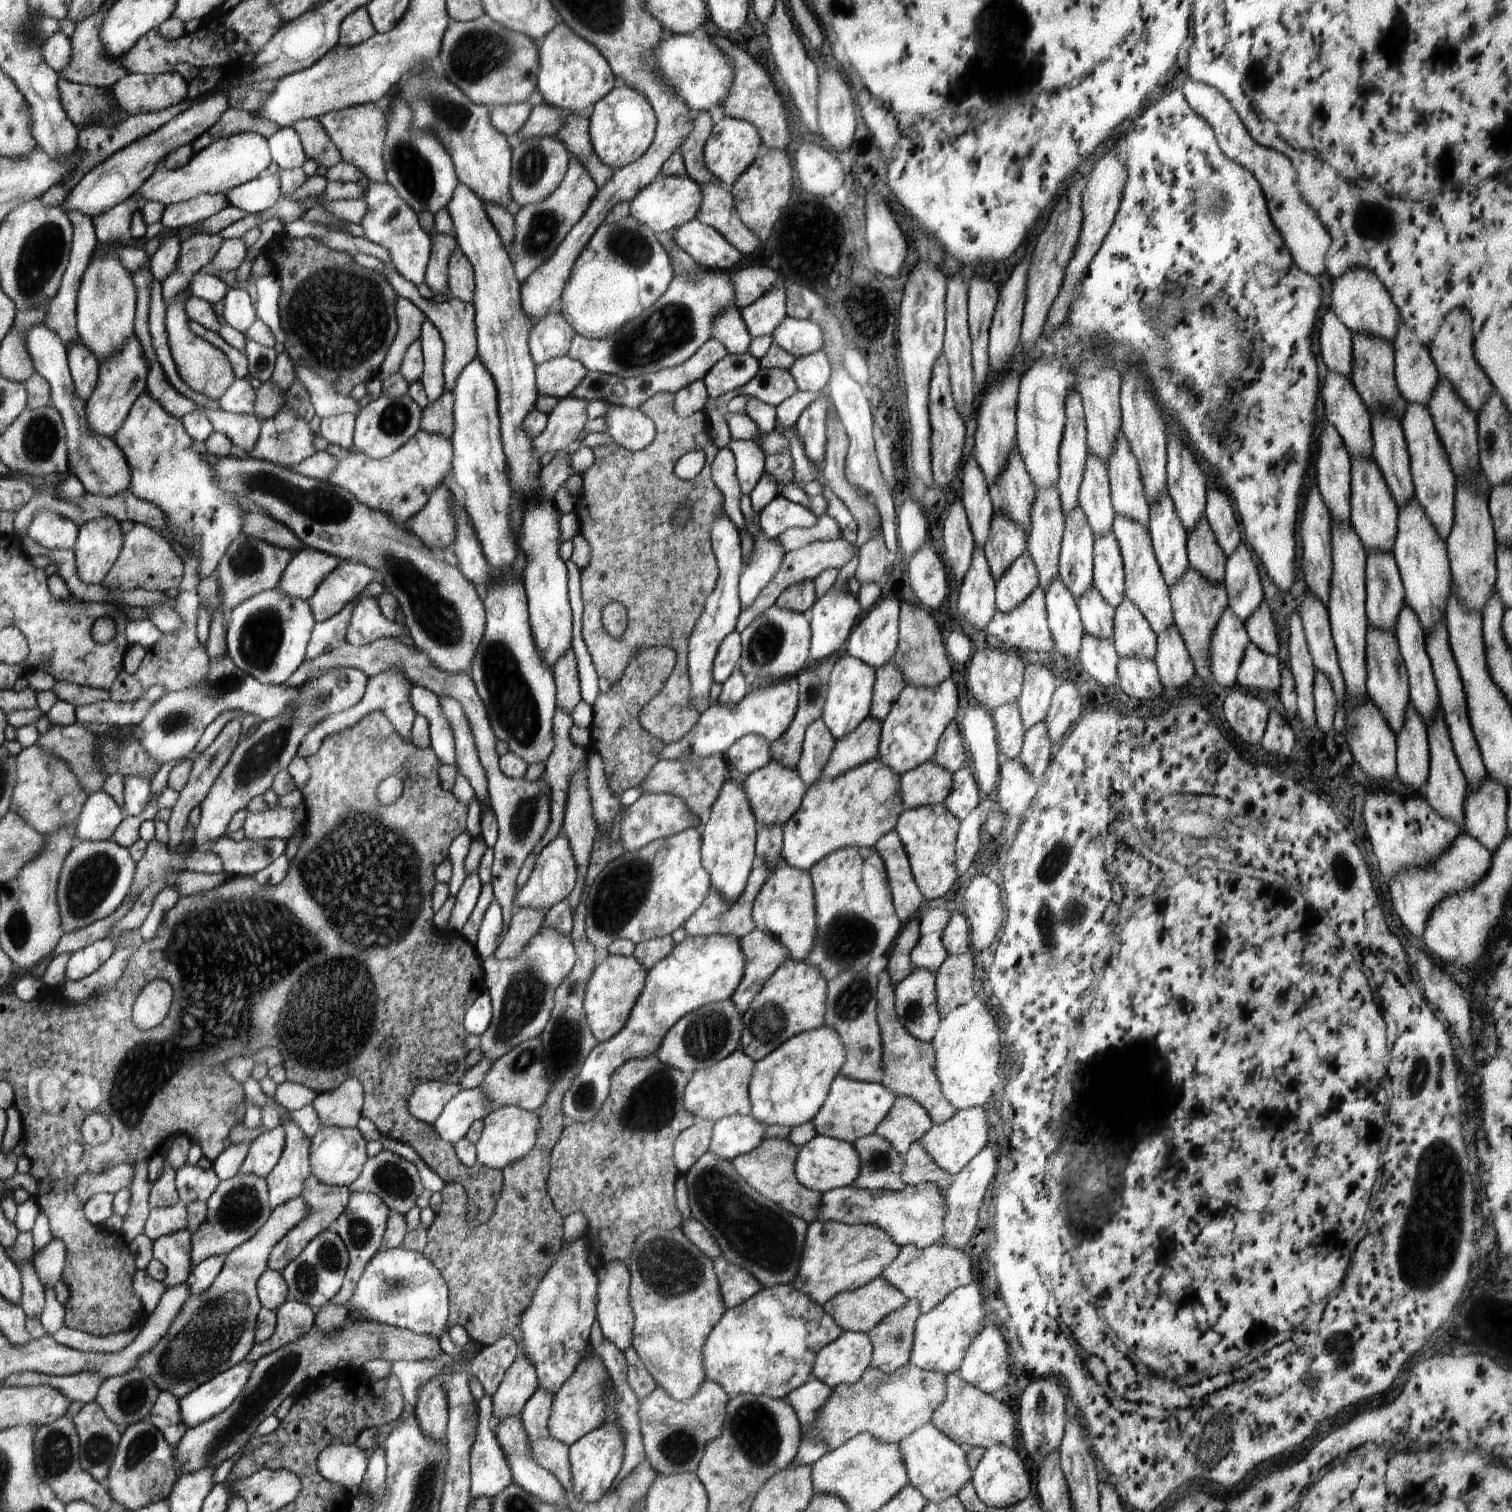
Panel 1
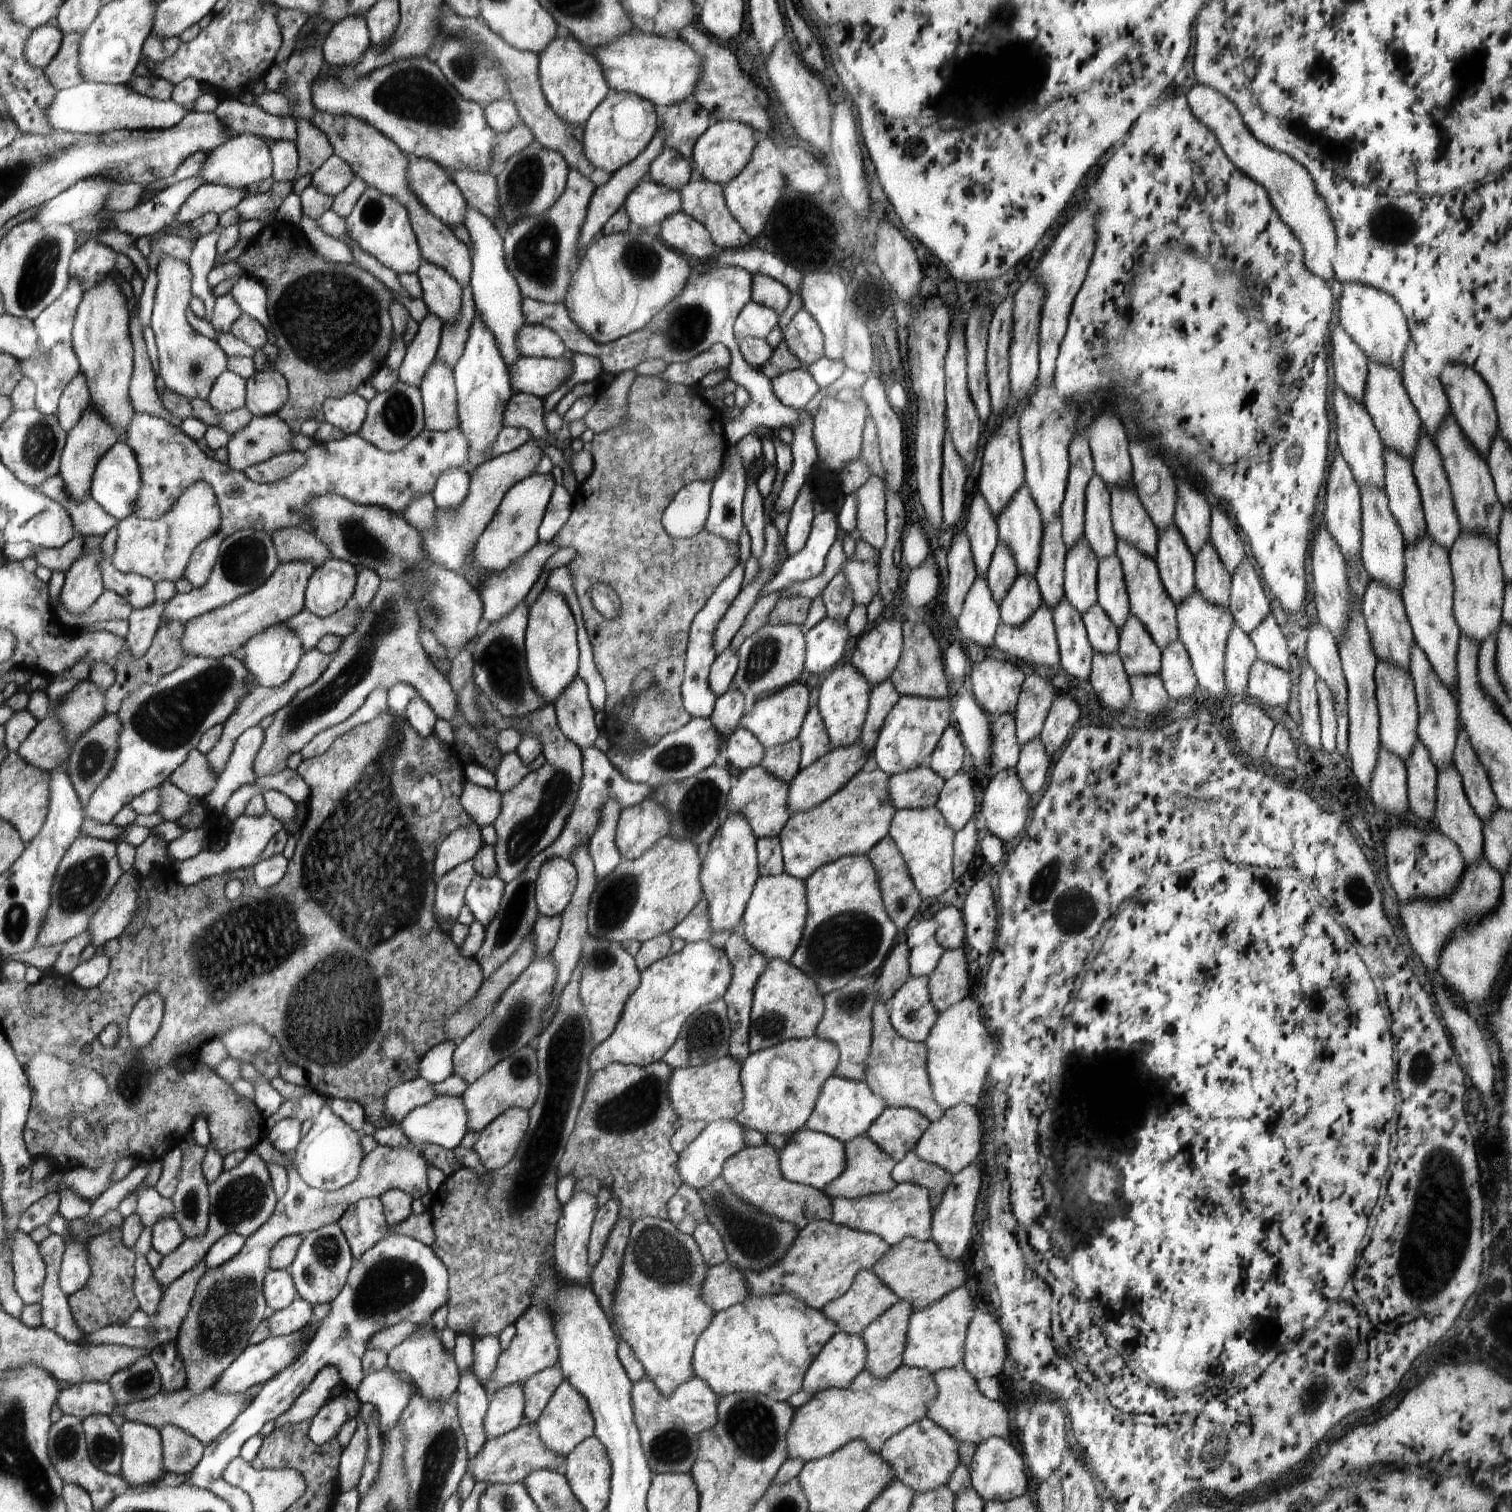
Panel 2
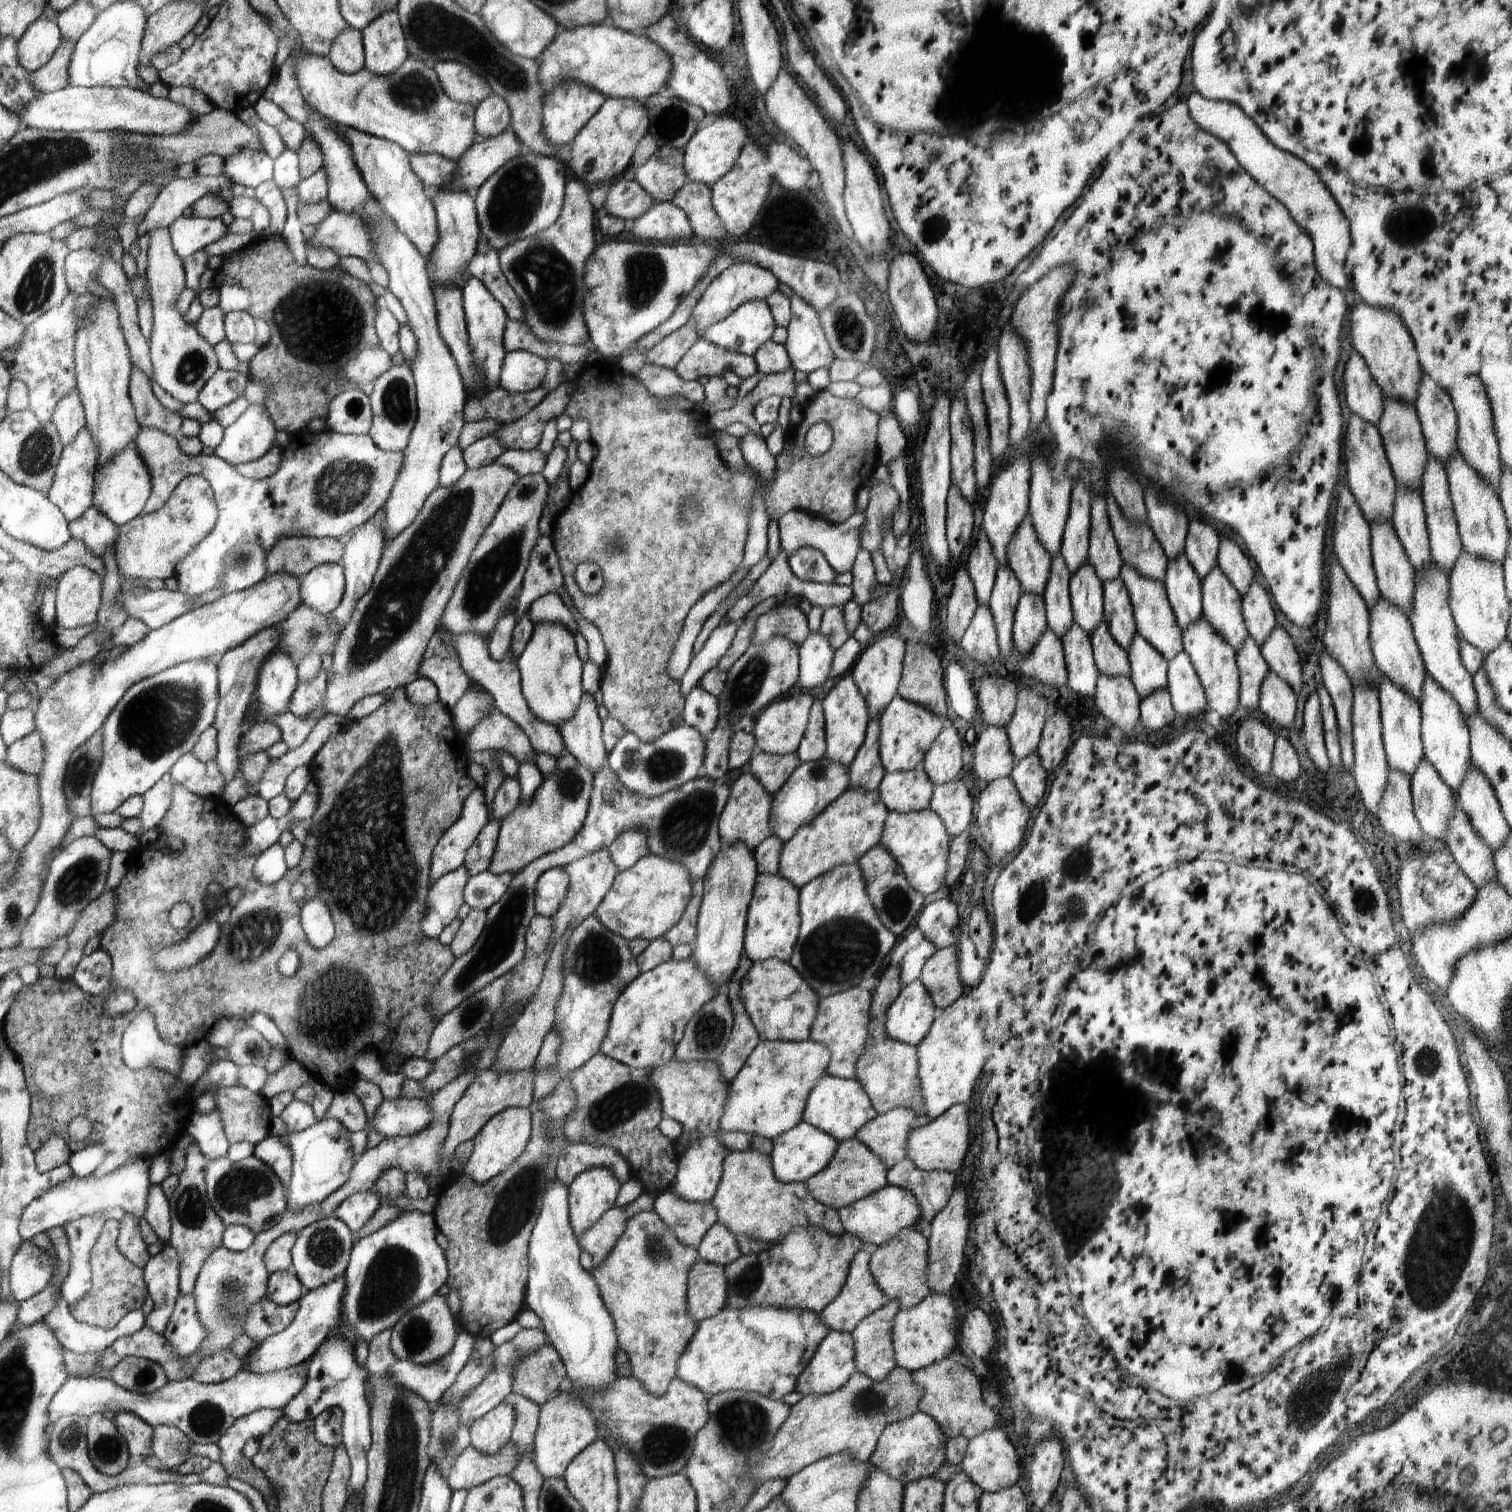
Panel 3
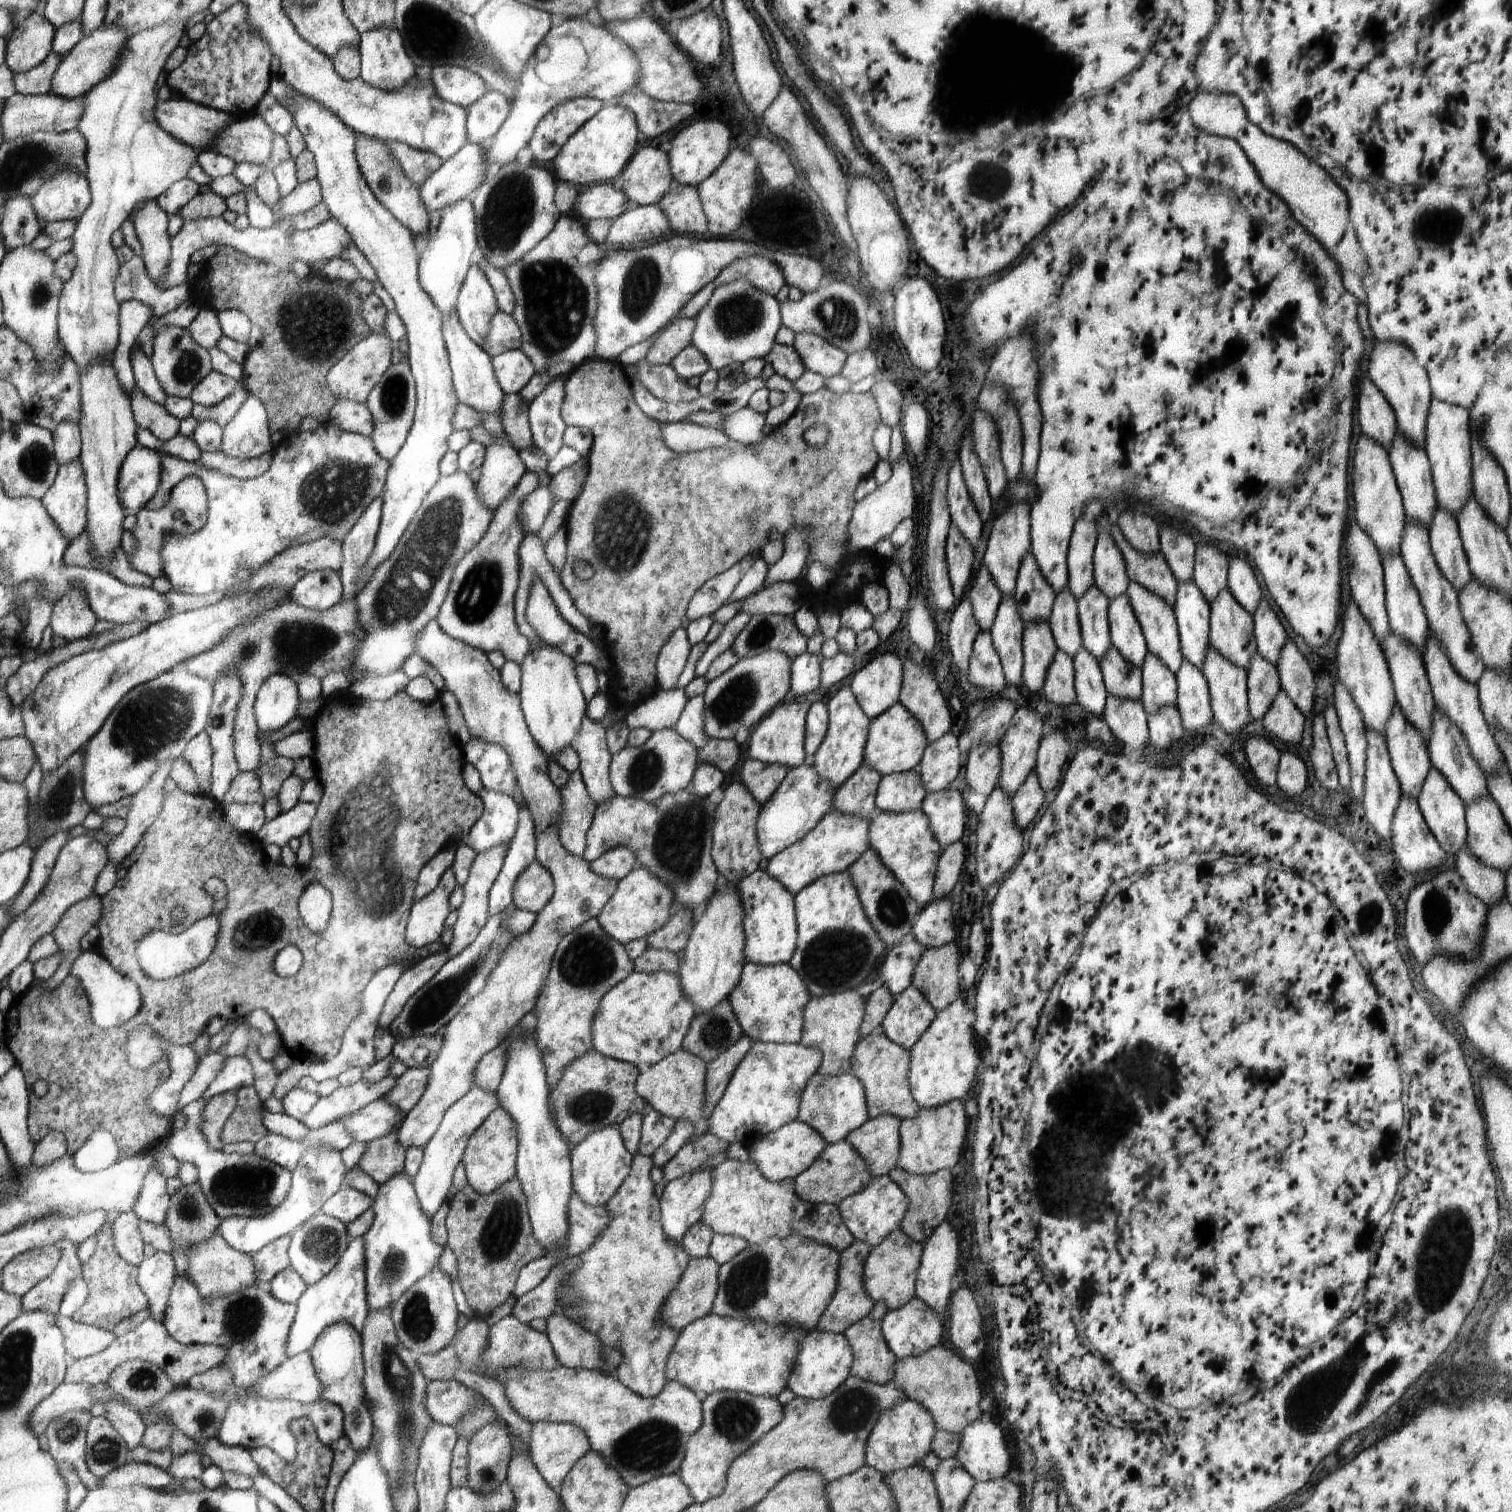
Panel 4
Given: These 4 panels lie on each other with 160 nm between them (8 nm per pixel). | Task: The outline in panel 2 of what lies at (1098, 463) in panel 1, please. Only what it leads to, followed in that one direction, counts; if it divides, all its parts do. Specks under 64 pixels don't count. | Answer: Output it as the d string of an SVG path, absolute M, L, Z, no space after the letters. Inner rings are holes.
M1094 473L1086 487L1083 536L1098 560L1116 552L1117 538L1111 521L1110 501L1107 484Z

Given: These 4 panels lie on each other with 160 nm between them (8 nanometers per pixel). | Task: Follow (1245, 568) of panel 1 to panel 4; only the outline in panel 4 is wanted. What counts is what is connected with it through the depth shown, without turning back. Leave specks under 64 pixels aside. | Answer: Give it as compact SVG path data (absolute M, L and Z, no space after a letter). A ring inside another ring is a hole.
M1263 596L1252 616L1255 624L1257 653L1276 666L1282 645L1288 640L1286 631L1278 621L1276 613L1270 608L1268 600Z

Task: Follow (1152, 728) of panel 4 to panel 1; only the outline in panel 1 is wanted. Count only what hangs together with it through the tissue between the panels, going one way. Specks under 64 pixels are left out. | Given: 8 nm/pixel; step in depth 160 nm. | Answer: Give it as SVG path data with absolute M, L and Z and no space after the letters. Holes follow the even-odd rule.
M1120 659L1117 677L1120 688L1138 700L1157 700L1162 692L1163 684L1154 660Z

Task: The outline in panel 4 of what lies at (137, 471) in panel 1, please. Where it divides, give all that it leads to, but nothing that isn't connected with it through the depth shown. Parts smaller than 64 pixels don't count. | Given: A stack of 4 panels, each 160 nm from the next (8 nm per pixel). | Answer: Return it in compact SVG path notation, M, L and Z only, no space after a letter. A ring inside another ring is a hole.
M334 424L320 425L319 428L316 428L314 432L302 432L302 431L293 431L285 435L283 442L279 444L277 448L273 450L273 457L268 467L268 470L257 476L253 479L239 479L230 475L225 475L222 470L218 470L214 467L209 467L204 463L198 461L187 461L186 459L178 458L176 455L171 455L168 453L158 452L161 462L161 481L156 491L156 494L147 502L147 508L150 510L161 509L162 506L165 506L166 502L169 501L169 498L172 496L172 490L176 488L184 478L190 475L197 476L204 485L209 505L208 505L208 518L206 526L198 534L193 534L192 537L185 539L171 539L163 549L163 559L166 562L164 574L172 584L173 592L183 592L186 594L210 594L210 592L228 592L232 589L234 585L238 584L248 576L256 573L262 565L268 565L270 561L273 560L277 554L284 552L290 547L302 544L302 543L311 543L312 541L317 541L322 537L330 537L331 539L342 541L349 534L349 530L356 524L358 518L362 516L362 513L368 505L375 499L381 496L384 492L385 482L387 480L387 474L390 470L390 462L385 458L382 458L382 455L379 454L376 446L374 446L373 439L367 437L366 435L361 435L358 433L349 433L343 430L340 430Z

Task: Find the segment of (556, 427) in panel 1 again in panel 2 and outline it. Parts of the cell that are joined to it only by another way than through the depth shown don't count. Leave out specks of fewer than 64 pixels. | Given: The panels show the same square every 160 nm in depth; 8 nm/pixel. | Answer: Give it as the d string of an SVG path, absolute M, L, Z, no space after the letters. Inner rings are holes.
M566 421L562 422L562 426L560 426L560 429L556 433L550 433L544 438L537 438L533 437L528 442L525 442L522 446L519 446L516 448L516 450L498 455L497 457L492 457L489 461L486 461L480 466L477 466L476 469L473 470L472 473L470 473L469 479L469 491L468 496L466 496L465 500L459 504L459 506L454 511L438 511L437 510L437 524L432 528L428 529L426 532L421 532L422 538L423 538L423 547L425 548L425 551L427 552L427 555L435 562L440 563L443 567L446 567L447 569L450 569L451 571L460 573L463 572L463 568L465 566L465 556L472 550L474 550L475 542L478 540L478 537L482 534L482 531L489 525L489 522L496 516L498 507L500 506L501 500L504 498L504 495L507 493L507 490L510 490L512 486L514 486L517 482L520 482L522 479L524 479L527 476L530 476L532 473L536 473L536 469L538 468L539 462L542 460L543 455L546 455L543 451L544 448L546 448L548 445L556 446L557 448L560 448L562 451L565 449L570 448L570 445L567 446L558 446L555 443L558 440L564 440L566 442L572 441L571 438L571 430L569 429L570 424L568 424Z

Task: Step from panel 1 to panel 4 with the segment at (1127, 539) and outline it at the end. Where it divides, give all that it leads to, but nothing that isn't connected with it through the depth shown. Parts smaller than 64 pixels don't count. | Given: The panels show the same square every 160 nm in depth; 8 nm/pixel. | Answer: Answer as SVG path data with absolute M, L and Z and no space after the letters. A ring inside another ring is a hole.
M1129 581L1126 593L1140 623L1147 649L1176 674L1184 657L1180 650L1179 632L1173 606L1165 598L1159 597L1154 591L1148 590L1137 582Z

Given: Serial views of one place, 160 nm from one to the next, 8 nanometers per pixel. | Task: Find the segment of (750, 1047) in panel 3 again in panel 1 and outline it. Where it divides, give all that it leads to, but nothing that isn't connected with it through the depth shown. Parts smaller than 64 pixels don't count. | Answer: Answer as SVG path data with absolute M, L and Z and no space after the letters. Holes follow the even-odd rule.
M754 929L752 933L745 934L740 939L742 942L743 953L746 954L746 974L740 986L734 992L730 1000L737 1006L739 1013L744 1017L743 1012L749 1008L758 992L765 986L765 982L778 970L786 960L790 959L789 948L783 945L778 939L775 939L770 933Z

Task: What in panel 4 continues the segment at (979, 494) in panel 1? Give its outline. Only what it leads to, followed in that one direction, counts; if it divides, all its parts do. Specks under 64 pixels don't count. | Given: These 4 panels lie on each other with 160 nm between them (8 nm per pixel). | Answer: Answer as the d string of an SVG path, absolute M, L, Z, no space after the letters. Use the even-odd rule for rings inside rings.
M983 562L980 563L975 572L975 577L970 583L967 594L970 597L973 615L979 628L990 630L1003 596L992 578L991 572Z

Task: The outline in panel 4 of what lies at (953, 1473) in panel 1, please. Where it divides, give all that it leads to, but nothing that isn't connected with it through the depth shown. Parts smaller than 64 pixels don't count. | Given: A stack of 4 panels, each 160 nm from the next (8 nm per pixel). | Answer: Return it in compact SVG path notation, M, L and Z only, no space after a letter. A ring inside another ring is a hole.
M903 1398L900 1405L889 1410L877 1422L867 1442L866 1464L881 1471L885 1476L921 1464L922 1459L932 1452L932 1441L936 1431L936 1422L929 1410L917 1402Z

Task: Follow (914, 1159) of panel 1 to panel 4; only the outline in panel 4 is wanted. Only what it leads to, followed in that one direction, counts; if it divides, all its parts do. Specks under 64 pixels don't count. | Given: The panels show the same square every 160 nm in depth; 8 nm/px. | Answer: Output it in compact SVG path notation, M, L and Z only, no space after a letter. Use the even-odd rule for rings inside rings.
M897 1167L888 1176L905 1191L910 1202L910 1209L905 1214L900 1228L916 1242L928 1241L932 1234L936 1232L937 1226L947 1220L946 1214L948 1214L950 1204L952 1204L952 1192L950 1192L952 1174L950 1174L950 1170L916 1175Z

